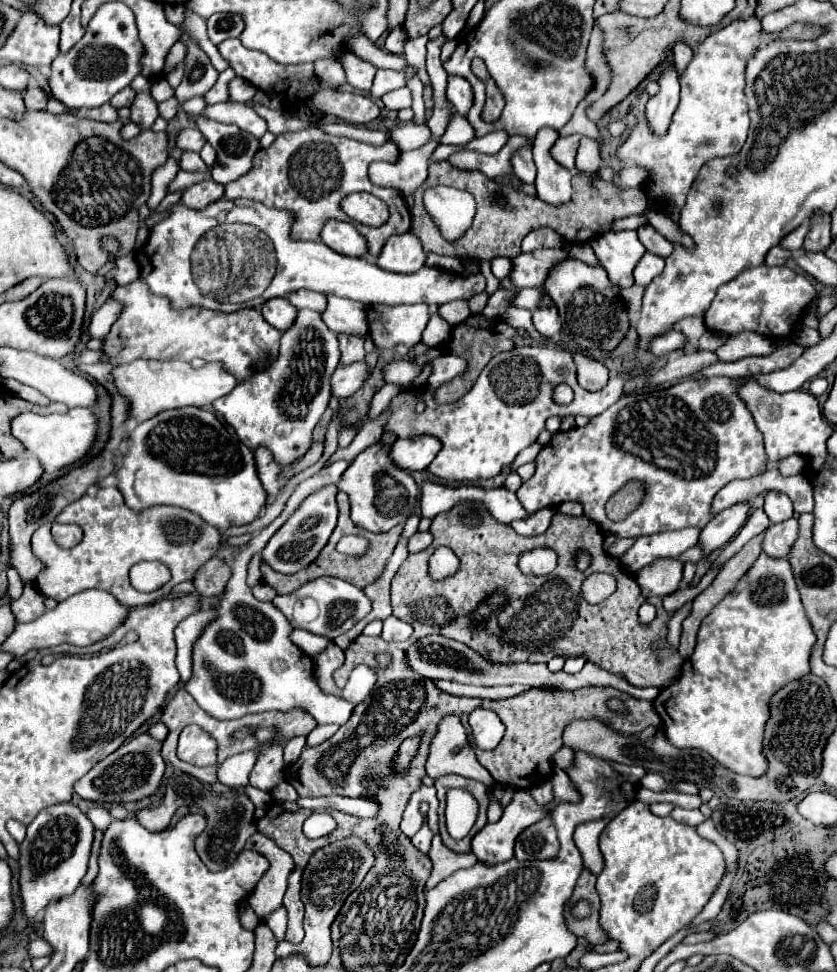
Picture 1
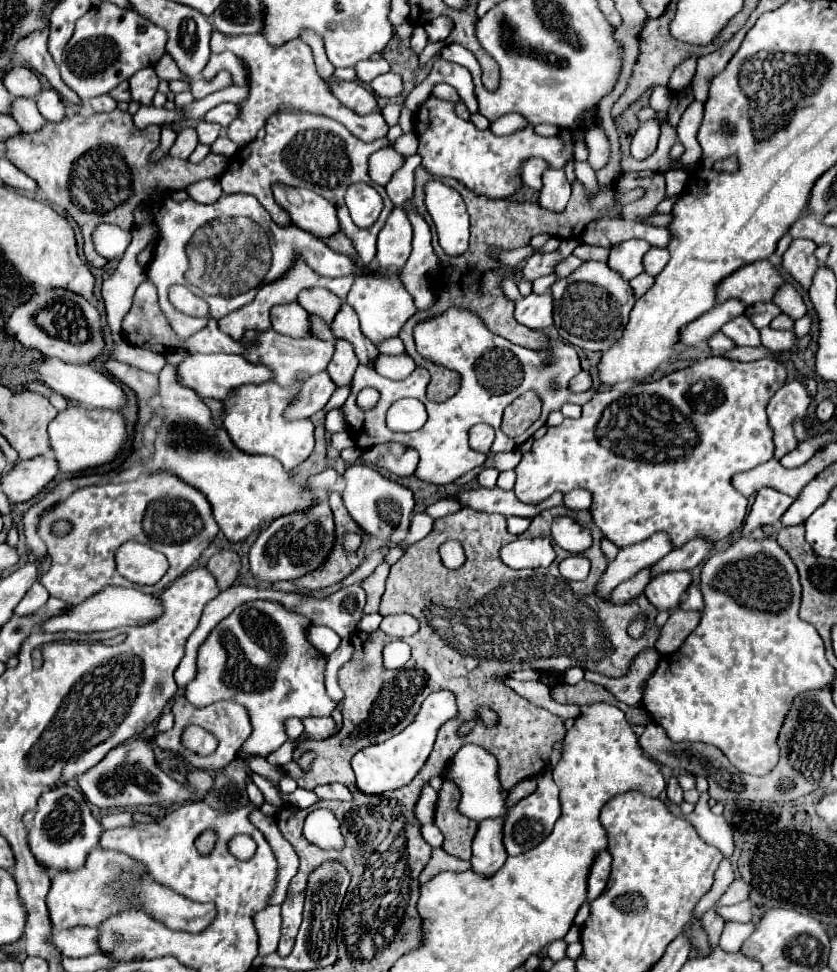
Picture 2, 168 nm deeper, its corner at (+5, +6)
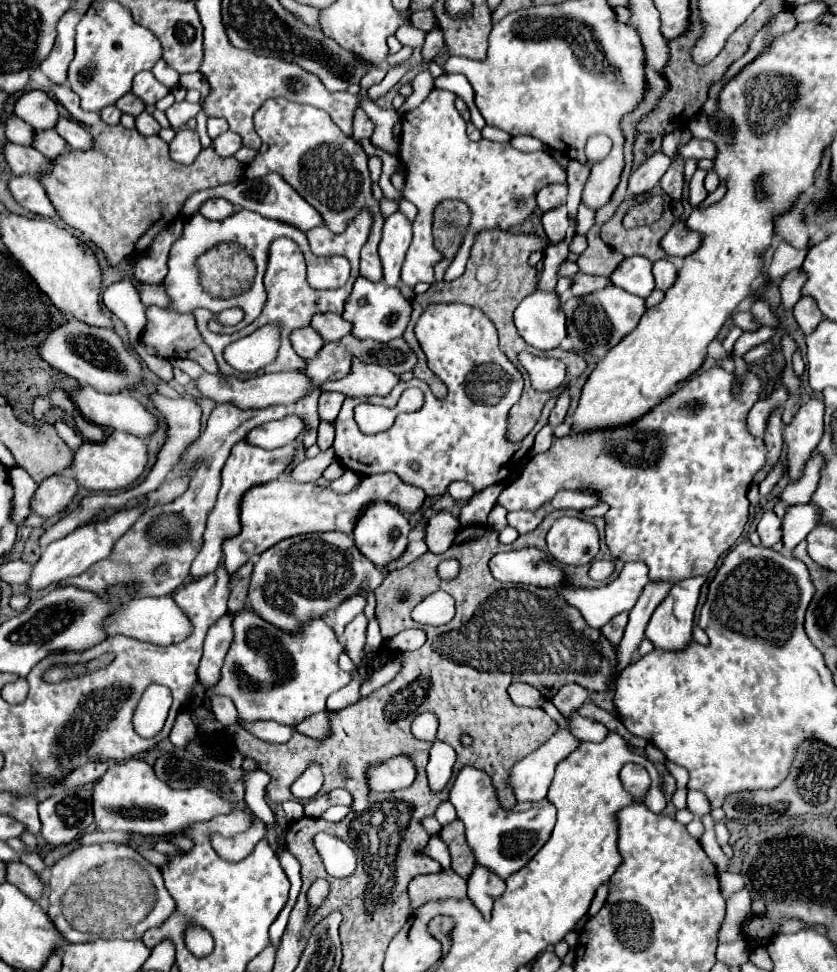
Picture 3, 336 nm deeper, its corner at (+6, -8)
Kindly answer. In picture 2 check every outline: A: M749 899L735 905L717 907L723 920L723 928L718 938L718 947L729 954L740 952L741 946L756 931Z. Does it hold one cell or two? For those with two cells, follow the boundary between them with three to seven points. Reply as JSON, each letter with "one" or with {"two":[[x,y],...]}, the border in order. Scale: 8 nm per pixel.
{"A":{"two":[[752,921],[728,921],[723,923]]}}

